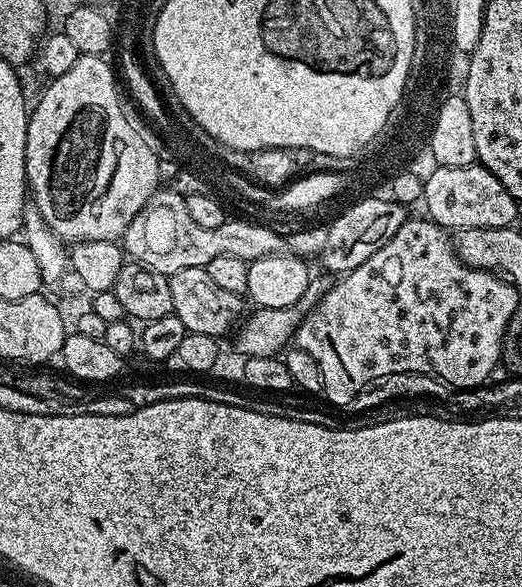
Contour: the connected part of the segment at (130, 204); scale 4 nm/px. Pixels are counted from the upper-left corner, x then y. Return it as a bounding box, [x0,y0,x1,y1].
[25,54,160,244]

